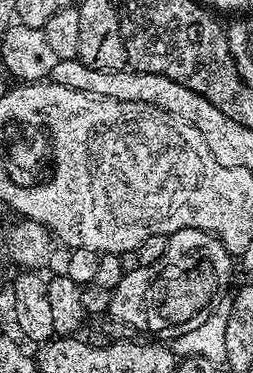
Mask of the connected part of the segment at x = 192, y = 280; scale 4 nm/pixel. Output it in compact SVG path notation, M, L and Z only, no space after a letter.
M195 228L173 232L166 241L164 254L156 262L131 267L124 274L124 278L120 278L120 286L113 288L110 293L109 315L132 326L135 333L150 331L154 335L151 337L161 338L166 342L181 341L188 334L192 334L192 330L202 328L204 322L208 322L215 315L214 307L217 306L218 299L226 291L231 291L230 279L234 276L234 264L236 268L235 257L226 249L224 242L220 242L220 238L216 238L211 232Z

